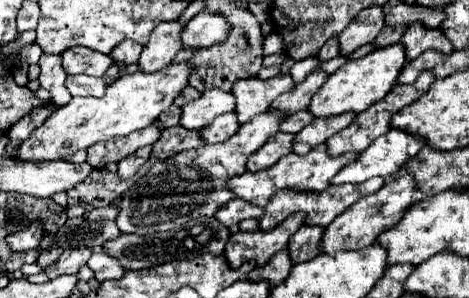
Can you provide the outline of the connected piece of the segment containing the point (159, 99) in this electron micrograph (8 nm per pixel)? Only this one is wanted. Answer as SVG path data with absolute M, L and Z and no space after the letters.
M169 63L167 67L155 73L131 73L119 77L115 83L107 85L107 91L101 99L93 97L73 97L67 105L57 107L45 123L35 129L29 139L25 139L17 151L17 159L21 161L55 161L67 159L77 149L87 149L97 141L107 141L117 135L129 135L131 131L143 129L159 119L163 111L167 111L175 97L183 93L187 79L191 77L191 63Z

